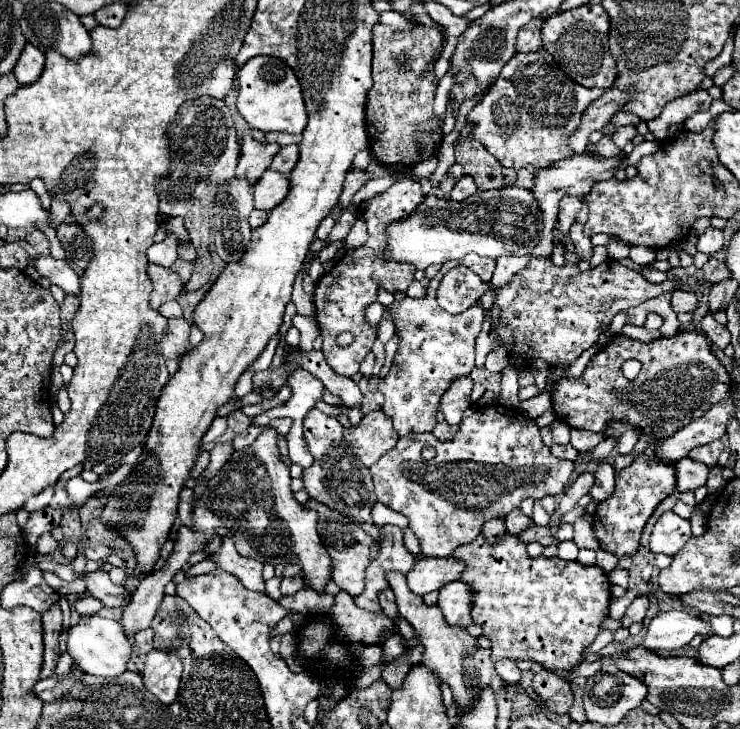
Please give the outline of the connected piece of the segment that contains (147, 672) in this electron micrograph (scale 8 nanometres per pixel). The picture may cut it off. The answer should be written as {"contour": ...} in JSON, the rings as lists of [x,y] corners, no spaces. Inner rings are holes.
{"contour":[[[152,650],[144,664],[144,684],[162,704],[172,704],[178,696],[182,664],[174,652]]]}

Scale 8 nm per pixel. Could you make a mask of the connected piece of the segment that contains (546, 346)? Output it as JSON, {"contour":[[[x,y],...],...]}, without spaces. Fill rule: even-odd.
{"contour":[[[532,258],[528,266],[496,294],[496,304],[502,308],[502,324],[496,332],[508,344],[508,352],[524,356],[528,364],[536,358],[546,360],[550,366],[556,362],[572,364],[598,340],[616,312],[670,290],[684,288],[684,284],[690,290],[702,286],[696,278],[666,278],[660,284],[652,284],[642,274],[628,270],[612,258],[586,272],[580,272],[572,262],[557,267],[548,258]]]}

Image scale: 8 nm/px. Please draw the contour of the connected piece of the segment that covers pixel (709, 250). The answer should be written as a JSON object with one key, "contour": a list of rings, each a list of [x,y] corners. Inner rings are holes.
{"contour":[[[708,226],[706,232],[702,236],[698,236],[698,242],[696,242],[696,250],[698,252],[704,252],[704,254],[714,254],[722,248],[724,244],[724,234],[722,230],[714,228],[714,226]]]}

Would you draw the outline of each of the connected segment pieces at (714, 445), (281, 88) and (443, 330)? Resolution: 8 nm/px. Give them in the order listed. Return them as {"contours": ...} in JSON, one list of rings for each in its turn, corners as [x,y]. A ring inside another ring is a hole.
{"contours":[[[[714,440],[714,442],[710,442],[710,444],[692,448],[692,452],[688,454],[688,458],[696,460],[696,462],[702,462],[702,464],[706,464],[708,468],[712,468],[712,466],[718,464],[718,458],[720,458],[722,452],[724,452],[724,442],[722,442],[722,440]]],[[[258,56],[248,60],[238,70],[238,100],[236,108],[240,116],[256,130],[262,132],[288,132],[288,134],[302,134],[306,128],[306,106],[302,98],[300,84],[292,72],[292,68],[272,56]]],[[[448,262],[438,270],[438,274],[430,280],[426,288],[426,296],[406,296],[402,300],[394,300],[388,306],[388,314],[392,316],[400,342],[392,368],[388,376],[378,382],[378,390],[384,394],[382,410],[392,418],[398,436],[432,432],[442,392],[448,390],[452,380],[468,376],[474,370],[474,342],[482,330],[486,310],[480,302],[474,302],[468,310],[460,314],[448,314],[438,306],[436,288],[450,268],[454,268],[454,264]]]]}

